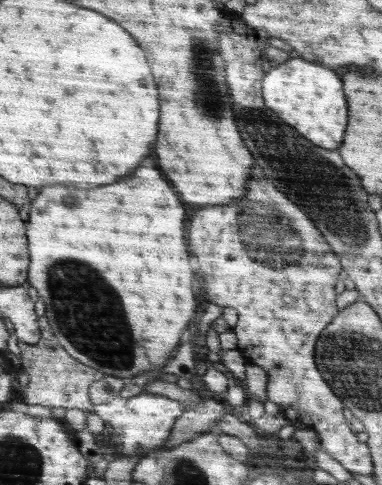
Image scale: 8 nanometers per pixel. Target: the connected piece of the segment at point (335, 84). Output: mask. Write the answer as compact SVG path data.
M292 58L272 68L263 82L264 102L268 102L268 108L284 118L284 122L296 126L300 134L326 150L336 150L342 144L348 122L348 104L342 92L342 82L334 70L316 62Z

